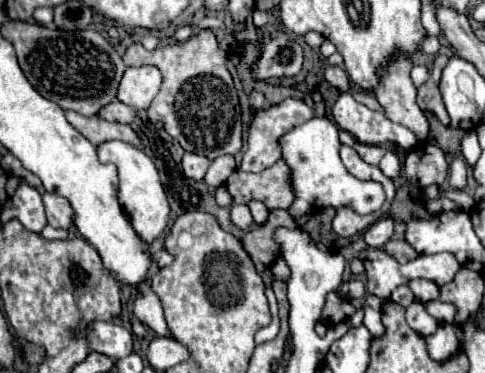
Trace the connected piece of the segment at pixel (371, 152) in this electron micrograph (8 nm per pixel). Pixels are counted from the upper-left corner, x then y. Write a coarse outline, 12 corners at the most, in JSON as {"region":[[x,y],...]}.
{"region":[[356,142],[353,148],[366,161],[379,165],[386,149],[382,145]]}

